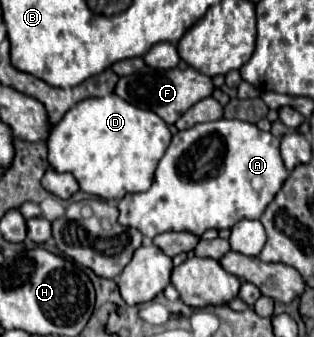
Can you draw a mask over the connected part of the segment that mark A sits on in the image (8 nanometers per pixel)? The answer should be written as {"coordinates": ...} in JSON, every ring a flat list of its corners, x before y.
{"coordinates":[[220,118,196,124,172,136,152,188,126,194,120,200,118,222,138,228,148,238,172,230,188,230,202,236,208,228,222,230,244,218,260,218,286,178,288,170,280,158,280,138,242,120]]}

